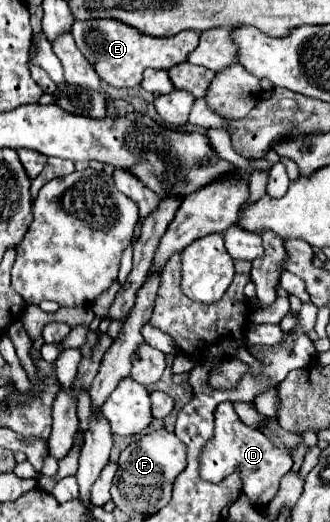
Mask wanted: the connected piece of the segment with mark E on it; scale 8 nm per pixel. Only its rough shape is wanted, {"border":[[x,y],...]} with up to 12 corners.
{"border":[[118,19],[74,21],[76,47],[114,87],[184,63],[200,39]]}

